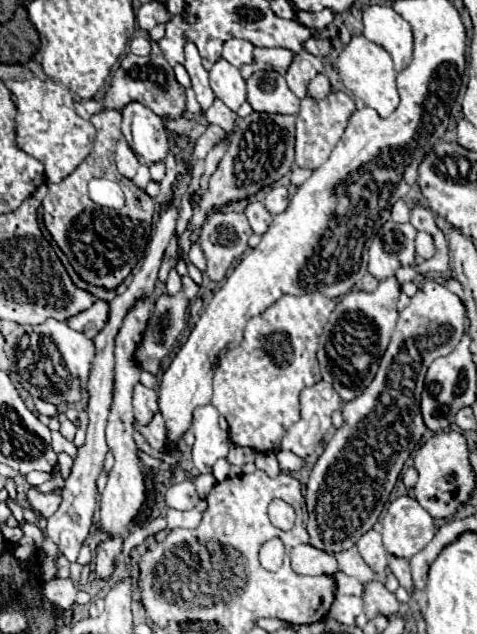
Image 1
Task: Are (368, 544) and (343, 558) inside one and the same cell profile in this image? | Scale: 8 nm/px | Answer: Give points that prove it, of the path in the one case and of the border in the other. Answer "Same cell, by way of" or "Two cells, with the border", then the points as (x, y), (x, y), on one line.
Two cells, with the border (356, 546), (365, 563), (377, 576)

